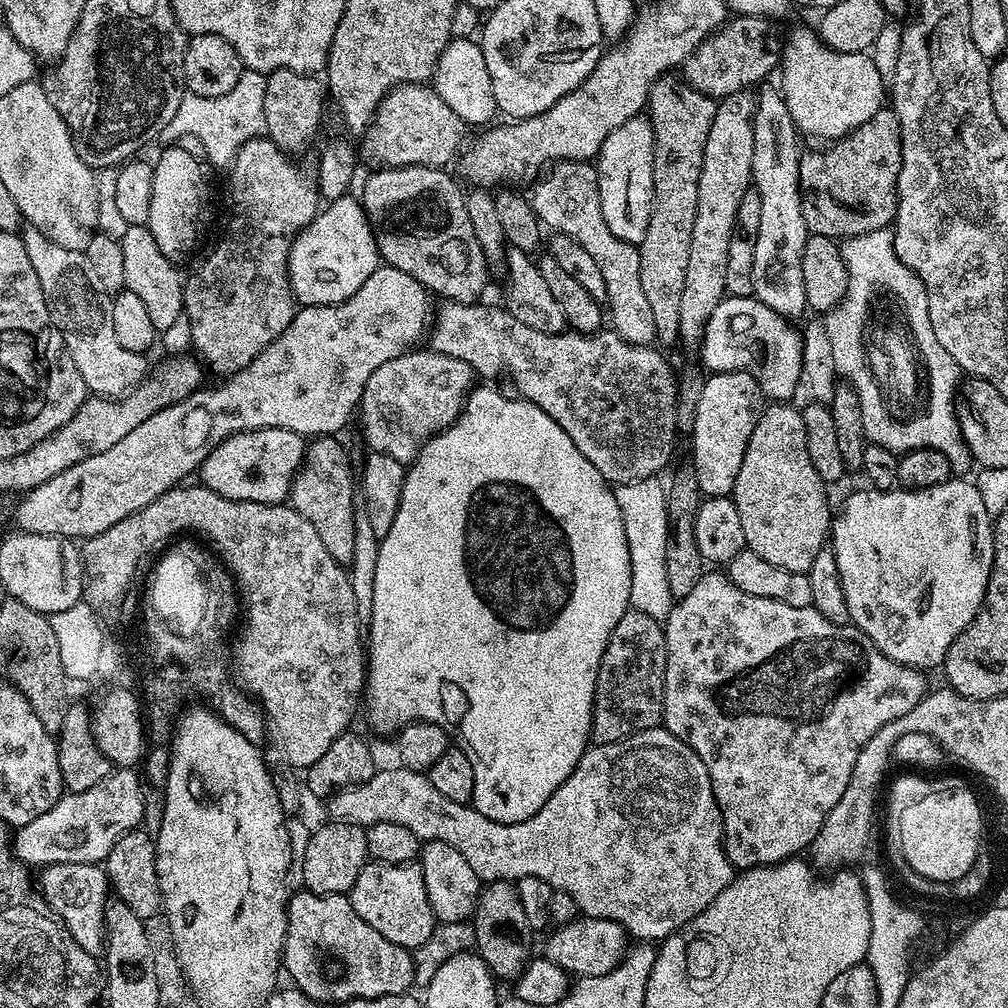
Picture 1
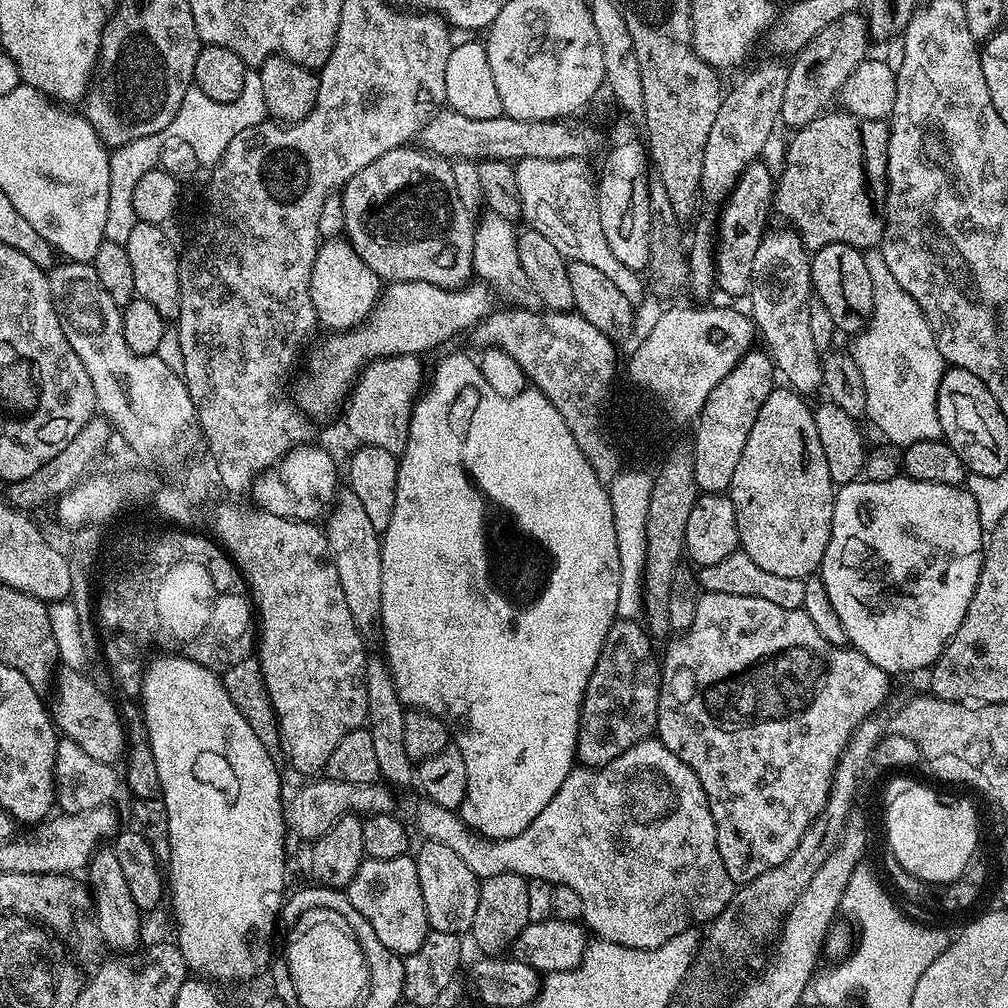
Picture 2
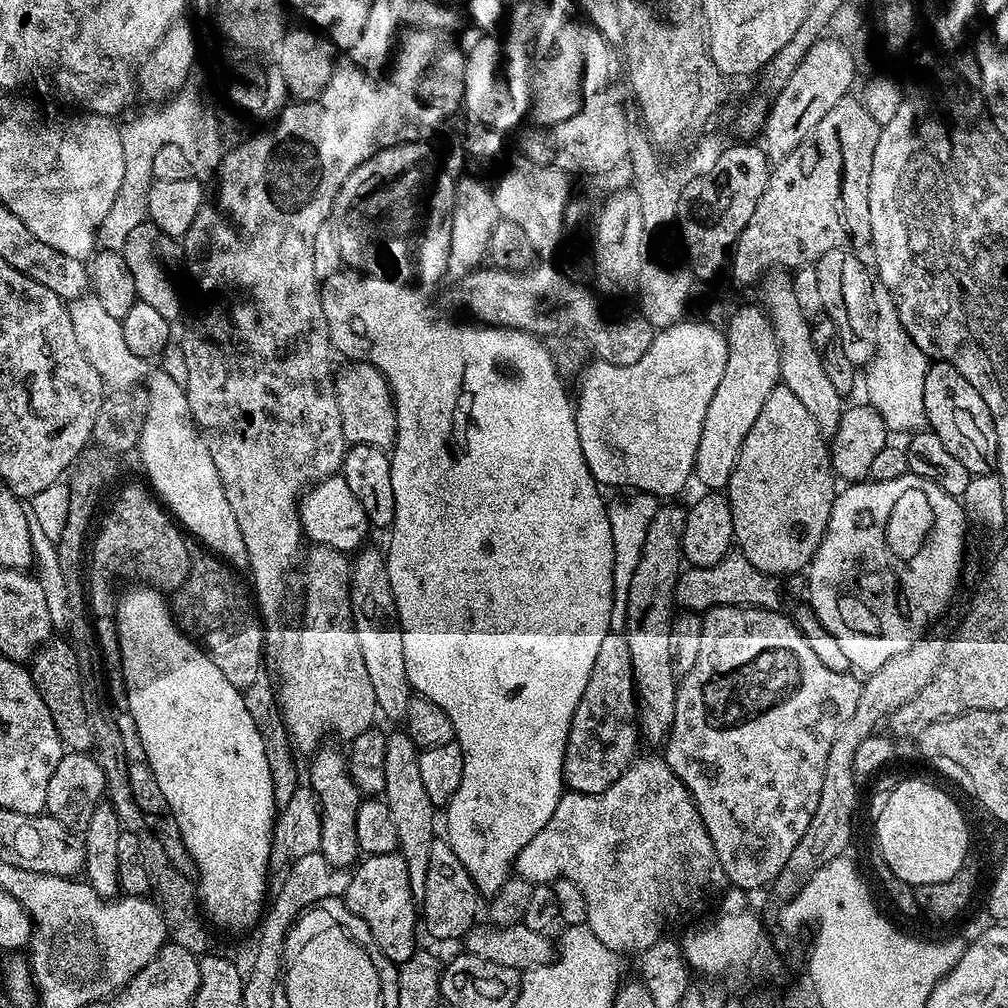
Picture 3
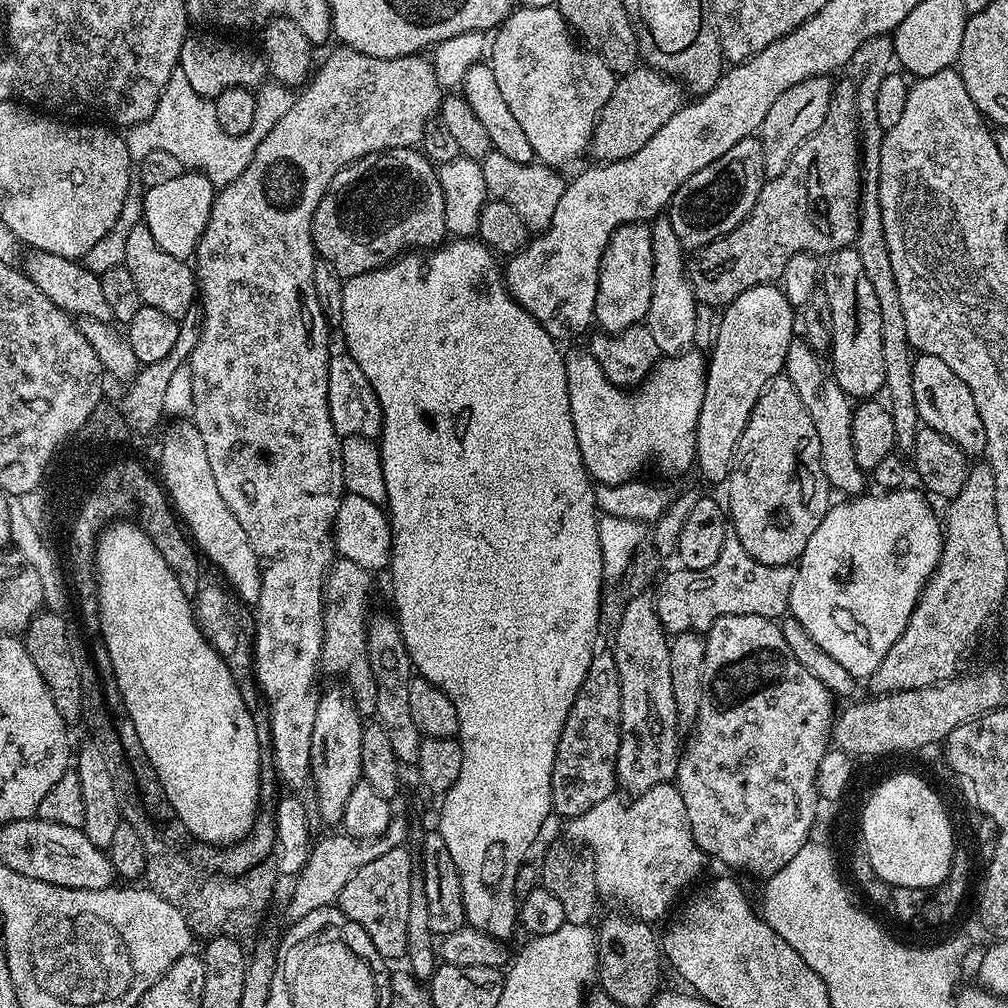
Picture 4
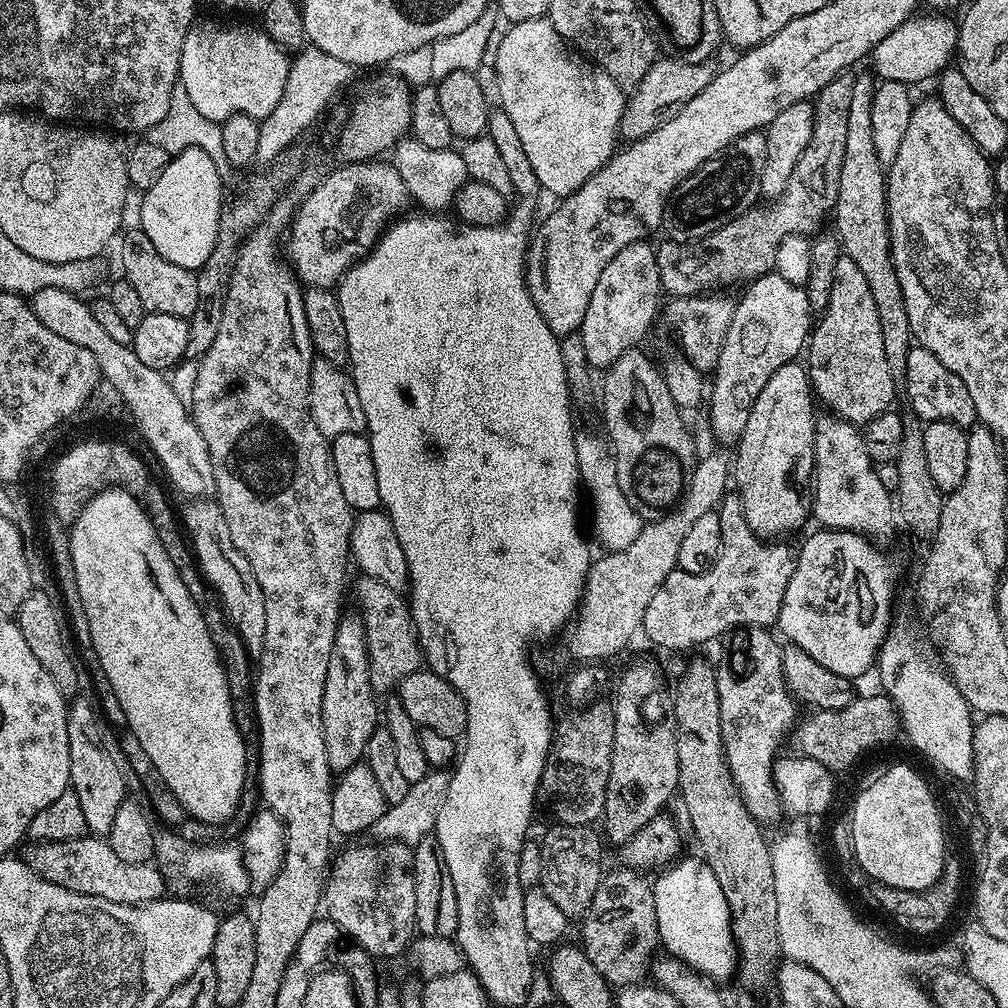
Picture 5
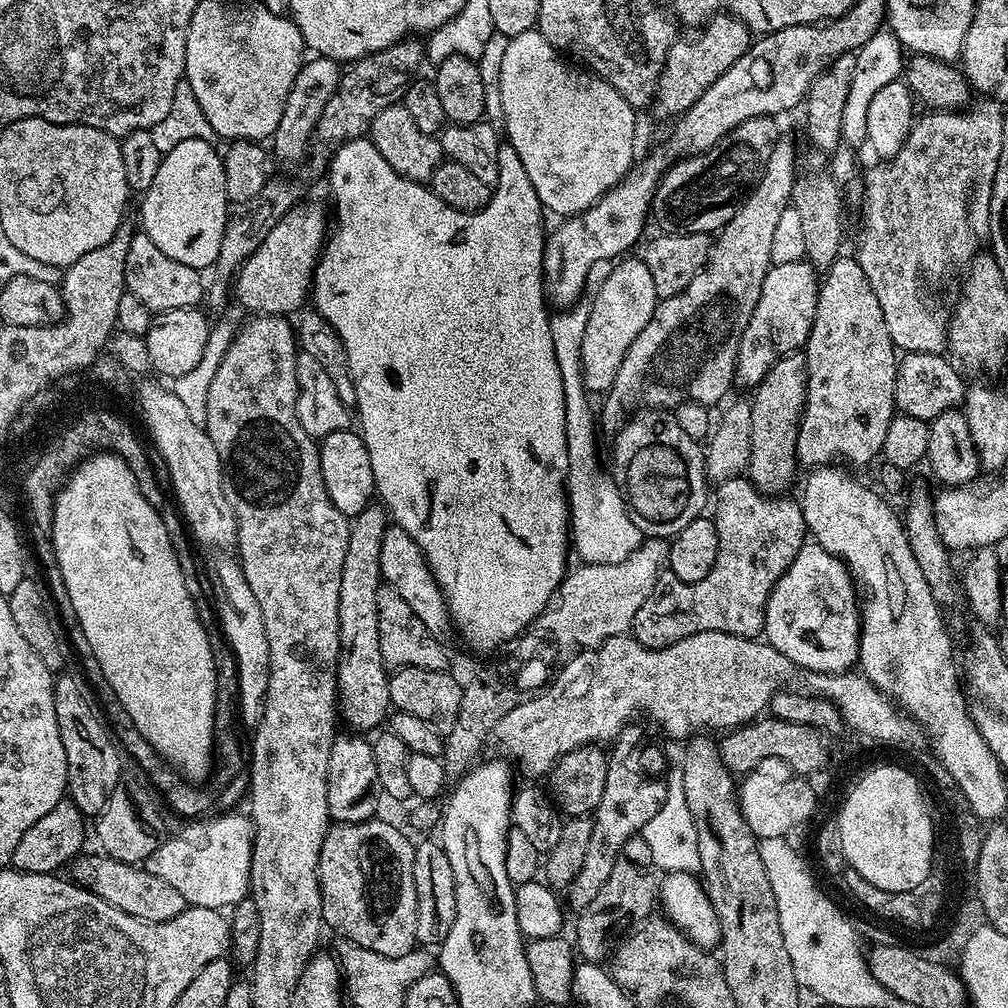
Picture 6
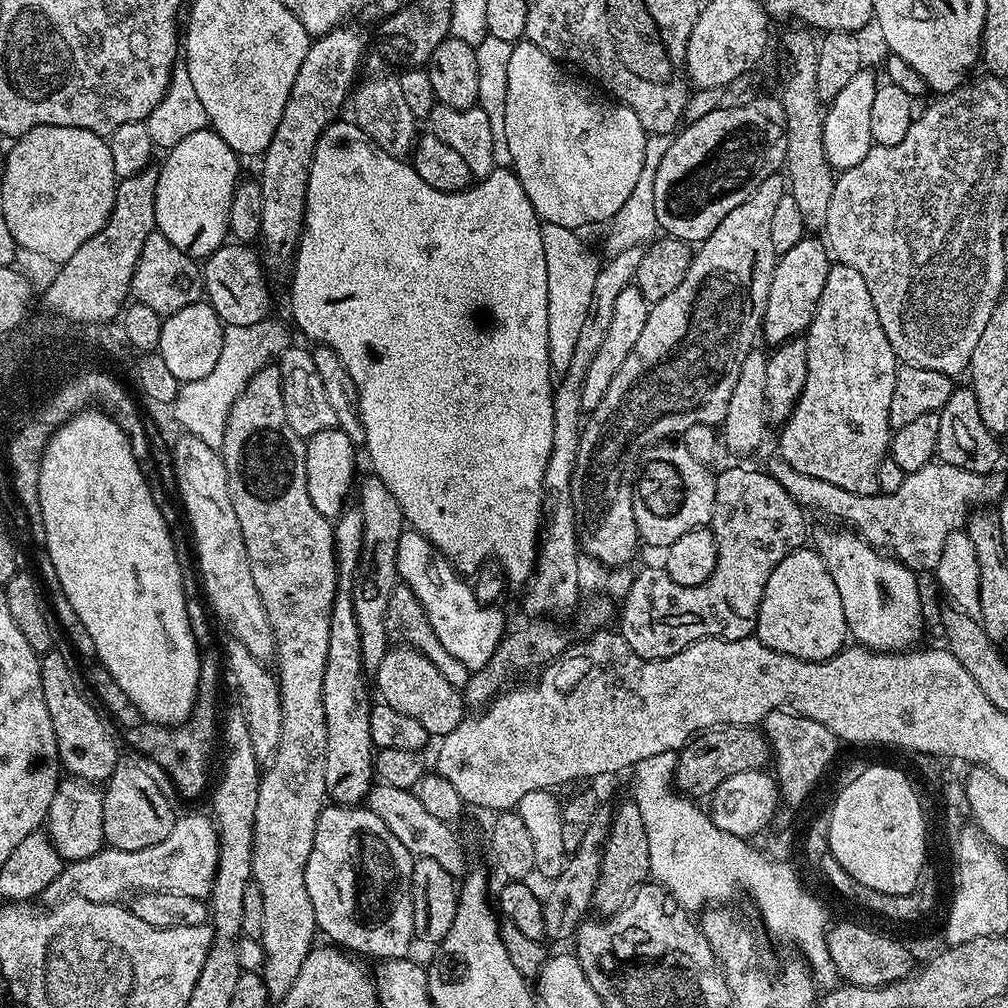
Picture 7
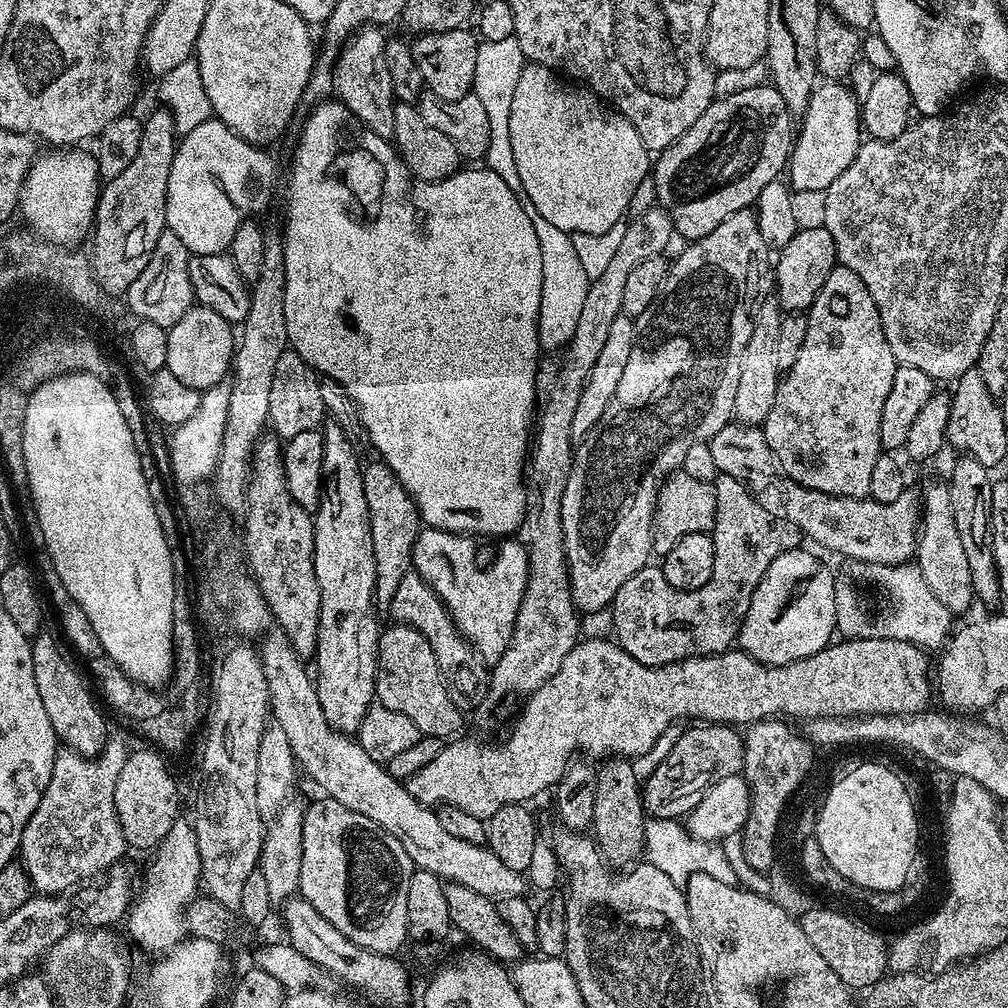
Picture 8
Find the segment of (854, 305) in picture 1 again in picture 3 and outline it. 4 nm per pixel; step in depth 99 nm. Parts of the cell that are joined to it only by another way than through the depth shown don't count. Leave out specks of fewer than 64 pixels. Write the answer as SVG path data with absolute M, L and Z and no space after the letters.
M891 295L879 297L880 337L876 352L866 366L862 376L862 388L868 391L867 403L872 405L878 414L882 414L882 422L886 422L889 433L919 432L926 424L926 404L924 402L924 386L930 358L914 343L900 322L900 314L896 311L896 301Z

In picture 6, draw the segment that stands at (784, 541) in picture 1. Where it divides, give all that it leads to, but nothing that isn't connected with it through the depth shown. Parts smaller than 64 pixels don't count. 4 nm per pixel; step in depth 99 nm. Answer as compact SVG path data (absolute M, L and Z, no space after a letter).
M803 351L791 352L774 362L774 366L751 393L750 462L746 475L761 492L787 493L796 476L796 443L807 397L808 358Z

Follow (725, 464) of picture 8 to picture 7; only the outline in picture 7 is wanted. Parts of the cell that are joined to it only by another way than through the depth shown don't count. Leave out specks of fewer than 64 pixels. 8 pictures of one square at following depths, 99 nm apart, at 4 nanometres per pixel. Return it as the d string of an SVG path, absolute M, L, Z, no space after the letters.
M776 462L776 465L770 468L770 472L775 476L776 481L800 503L801 508L805 510L817 508L824 516L845 520L848 523L845 525L850 526L851 531L863 536L866 543L895 556L897 560L901 560L907 568L911 568L917 574L923 573L923 568L935 569L938 558L942 554L942 546L946 544L946 538L950 533L965 527L970 515L968 504L976 504L979 500L993 499L992 501L995 501L1006 492L1004 480L1000 474L979 476L970 470L962 470L958 466L939 462L922 466L922 470L917 472L907 473L902 486L899 490L894 490L894 494L877 494L875 496L850 494L850 490L842 490L830 482L822 482L822 478L810 478L806 474L798 474L798 470L794 470L783 462Z

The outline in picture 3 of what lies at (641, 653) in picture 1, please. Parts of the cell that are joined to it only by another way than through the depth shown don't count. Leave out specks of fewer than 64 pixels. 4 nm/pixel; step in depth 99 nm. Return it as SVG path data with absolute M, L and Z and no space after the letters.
M609 631L594 657L590 682L578 698L578 710L570 722L570 734L564 755L564 786L578 794L602 794L637 759L636 743L641 743L636 714L636 687L630 662L630 646L623 632Z

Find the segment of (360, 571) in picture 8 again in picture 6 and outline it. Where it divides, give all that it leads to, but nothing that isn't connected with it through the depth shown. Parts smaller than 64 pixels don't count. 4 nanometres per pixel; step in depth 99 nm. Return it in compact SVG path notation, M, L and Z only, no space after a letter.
M344 734L337 735L336 741L332 744L330 750L330 766L328 767L328 781L326 782L326 802L328 803L328 815L337 824L353 824L354 822L362 822L363 820L373 819L377 815L376 812L380 808L380 800L382 801L382 793L380 790L380 783L378 782L378 770L374 766L374 750L371 743L366 739L363 740L363 735L360 734L348 734L352 736L344 736Z

